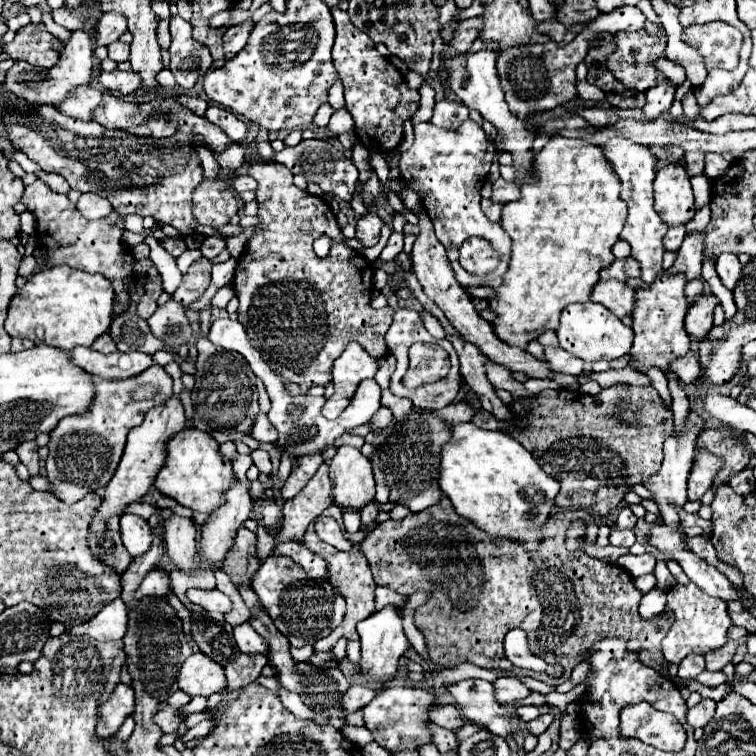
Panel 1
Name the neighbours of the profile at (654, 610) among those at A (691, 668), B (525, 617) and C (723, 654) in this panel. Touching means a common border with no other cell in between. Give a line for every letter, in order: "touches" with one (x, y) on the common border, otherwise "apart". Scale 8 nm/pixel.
A: apart
B: touches (646, 618)
C: apart

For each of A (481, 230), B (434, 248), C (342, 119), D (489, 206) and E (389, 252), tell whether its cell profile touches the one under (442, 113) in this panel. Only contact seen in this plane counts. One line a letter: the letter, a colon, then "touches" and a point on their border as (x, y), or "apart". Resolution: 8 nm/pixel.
A: touches (447, 129)
B: apart
C: apart
D: apart
E: apart

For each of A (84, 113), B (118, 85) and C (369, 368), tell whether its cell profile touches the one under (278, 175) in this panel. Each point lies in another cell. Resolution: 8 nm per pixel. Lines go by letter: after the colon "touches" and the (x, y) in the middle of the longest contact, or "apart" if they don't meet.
A: apart
B: apart
C: touches (344, 349)

